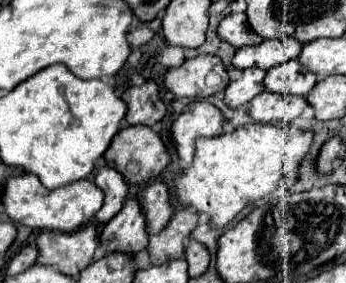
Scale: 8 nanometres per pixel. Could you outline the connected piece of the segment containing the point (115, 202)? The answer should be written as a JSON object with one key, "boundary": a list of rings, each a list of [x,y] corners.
{"boundary":[[[106,163],[96,171],[94,183],[104,191],[104,205],[96,213],[98,223],[108,223],[124,205],[128,197],[128,183],[122,179],[122,173],[118,173],[114,167],[108,167]]]}

